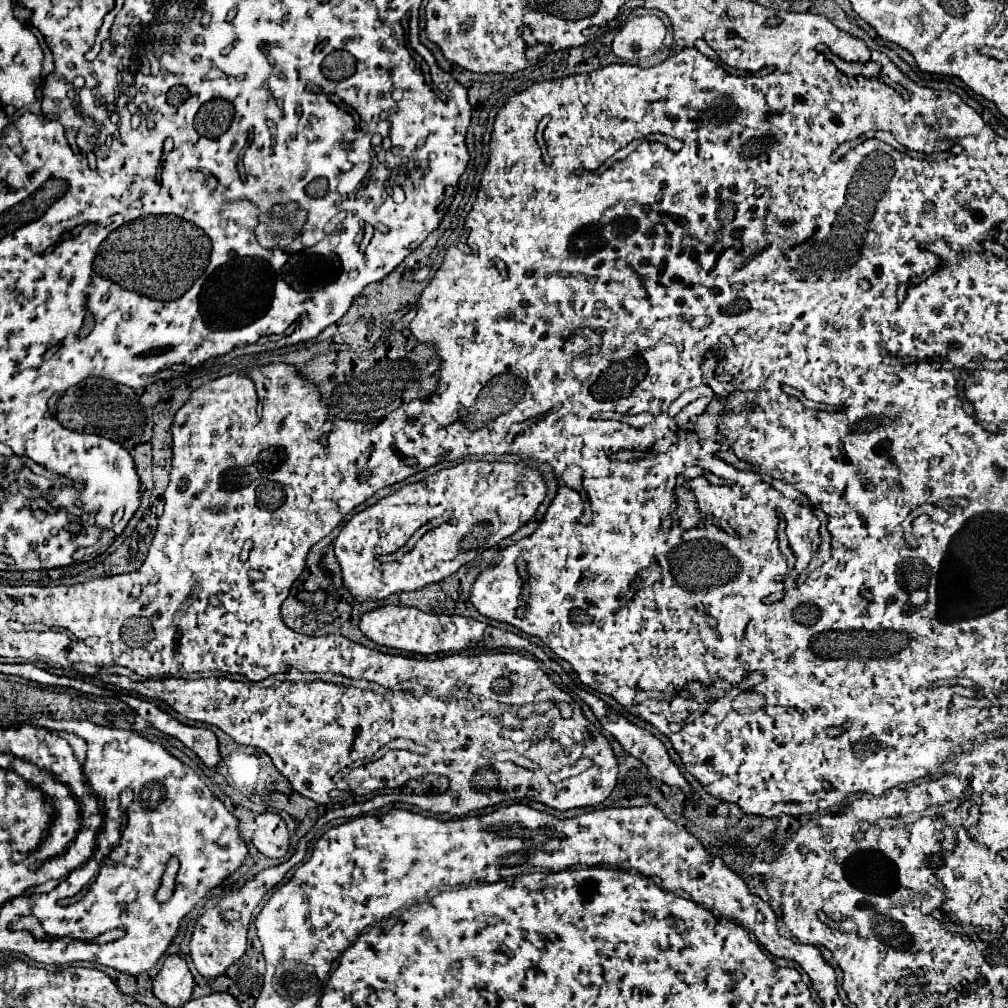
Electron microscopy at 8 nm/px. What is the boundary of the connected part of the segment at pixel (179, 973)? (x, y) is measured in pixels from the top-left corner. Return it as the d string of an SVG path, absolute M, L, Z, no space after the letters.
M169 955L153 979L153 993L167 1007L181 1007L191 999L193 975L183 955Z

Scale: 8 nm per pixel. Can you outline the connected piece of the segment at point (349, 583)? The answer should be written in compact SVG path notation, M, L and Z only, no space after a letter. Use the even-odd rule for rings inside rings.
M465 461L429 475L427 481L409 483L343 525L335 539L343 585L357 603L363 603L439 583L523 527L535 515L545 491L537 469L505 461ZM389 551L399 553L391 561L381 559Z

